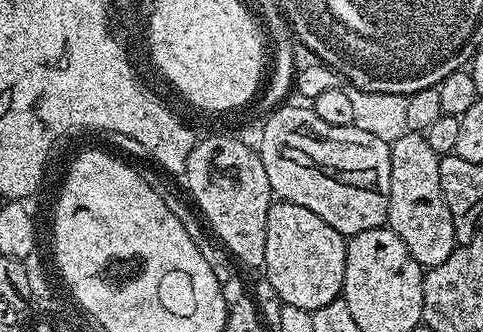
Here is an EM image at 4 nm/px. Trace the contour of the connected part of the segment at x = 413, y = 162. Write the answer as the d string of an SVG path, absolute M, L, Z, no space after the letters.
M406 132L390 144L392 178L390 179L390 201L388 202L388 226L408 246L408 254L416 258L423 269L440 266L455 248L452 214L448 214L448 202L444 202L444 190L440 190L440 158L432 146L428 146L425 135L420 132Z

